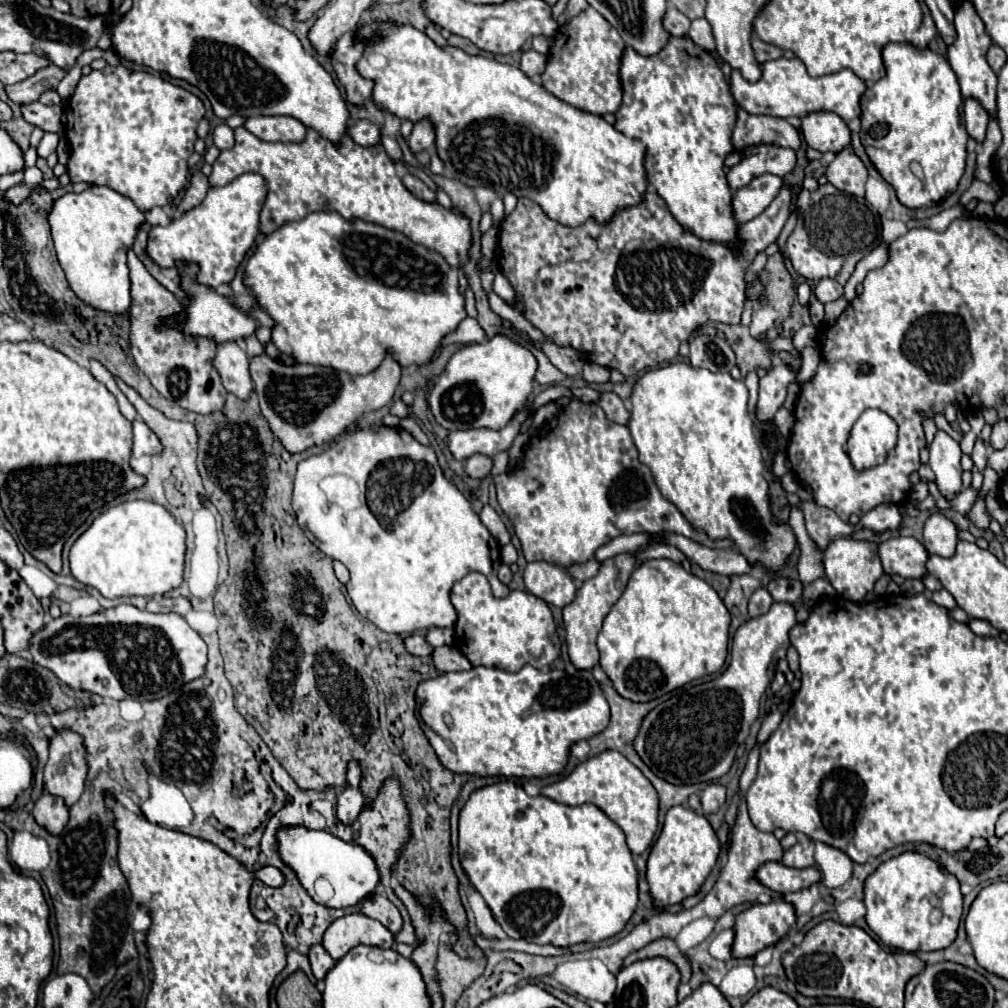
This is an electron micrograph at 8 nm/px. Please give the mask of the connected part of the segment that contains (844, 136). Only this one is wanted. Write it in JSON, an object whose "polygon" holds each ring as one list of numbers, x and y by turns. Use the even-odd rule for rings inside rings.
{"polygon":[[832,112,804,116,800,130,806,144,818,152,840,152,852,142,846,122]]}

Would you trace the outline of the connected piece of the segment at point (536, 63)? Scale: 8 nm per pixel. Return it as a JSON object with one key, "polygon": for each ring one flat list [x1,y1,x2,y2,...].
{"polygon":[[524,50,520,56,520,70,526,72,530,78,538,80,538,76,542,74,546,66,546,56,538,54,536,50]]}

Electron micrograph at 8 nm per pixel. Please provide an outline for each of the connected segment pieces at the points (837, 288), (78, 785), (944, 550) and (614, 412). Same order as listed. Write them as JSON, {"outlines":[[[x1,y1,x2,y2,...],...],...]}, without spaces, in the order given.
{"outlines":[[[830,278,820,280,820,282,816,284,816,290,814,290,814,296,816,296,822,304,836,302,842,294,844,294,844,288,842,288,836,280,830,280]],[[70,730,56,732,56,736,50,740,50,758,48,758,48,764,44,768,44,788,46,788,46,792,62,798,64,804,70,808,84,792,86,774,88,774,88,764,86,764,86,750,84,750,82,738,76,732,70,732]],[[932,514,924,524,924,546,930,554,952,558,958,544,958,528,942,514]],[[602,392,600,408,606,412,608,420,612,420,616,424,628,424,628,420,630,420,630,412,626,410,624,402,614,392]]]}

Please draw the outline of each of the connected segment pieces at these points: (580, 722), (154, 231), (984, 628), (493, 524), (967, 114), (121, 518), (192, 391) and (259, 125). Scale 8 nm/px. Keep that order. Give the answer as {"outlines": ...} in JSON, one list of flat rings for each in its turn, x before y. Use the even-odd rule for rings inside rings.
{"outlines":[[[476,666,468,672,446,672,438,678,422,680,416,688,418,712,422,730,432,744,440,762,456,774,478,776,506,776,506,778,544,778,560,774,566,766,570,746,578,740,588,740,608,726,608,702,594,680,592,672,578,672,576,676,564,670,538,670,524,666,518,672,506,672,500,668],[450,710,452,724,446,726,442,714]],[[246,172,240,174,238,178,234,178,230,184,222,186,222,188,210,188,204,202,196,208,192,208,190,212,182,214,180,218,174,218,170,222,170,226,154,226,148,232,148,254,164,268,174,268,176,260,186,260,186,262,196,262,200,266,200,274,198,274,198,282,218,288,220,284,228,284,232,282,232,278,236,276,236,270,240,268,246,252,254,246,258,234,260,234,260,210,266,202,266,192,268,192,268,184,266,180,256,174,256,172]],[[972,618,968,626,970,626,970,630,972,630,974,634,978,634,978,636,1000,636,1000,632,998,632,994,626,990,626,988,622,984,622,984,620]],[[484,504,479,518,482,520,482,524,490,530,490,534,492,534,500,544,508,544,508,542,510,542,510,534,506,532,504,522,502,522,502,518,496,514,494,508,490,508,488,504]],[[966,98,964,102,964,122,968,134,976,142,984,142,986,136,986,126,988,126,988,112,982,108,982,104,974,98]],[[134,500,122,502,120,506,110,508,100,514,92,526,74,542,70,550,70,568,72,576,96,590,104,598,120,598,120,596,162,596,182,584,184,578,184,556,186,556,186,532,180,522,160,504]],[[128,252,128,266,132,278,132,308,130,308,130,346,136,366,148,376,152,386,170,402,180,404,186,410,198,414,212,414,222,410,226,402,226,390,212,360,216,356,216,344,208,338,186,338,176,328,156,330,158,322,168,320,170,314,182,312,182,302,156,282,136,254]],[[256,116,244,126,266,142,302,142,306,136,306,126,292,116]]]}

